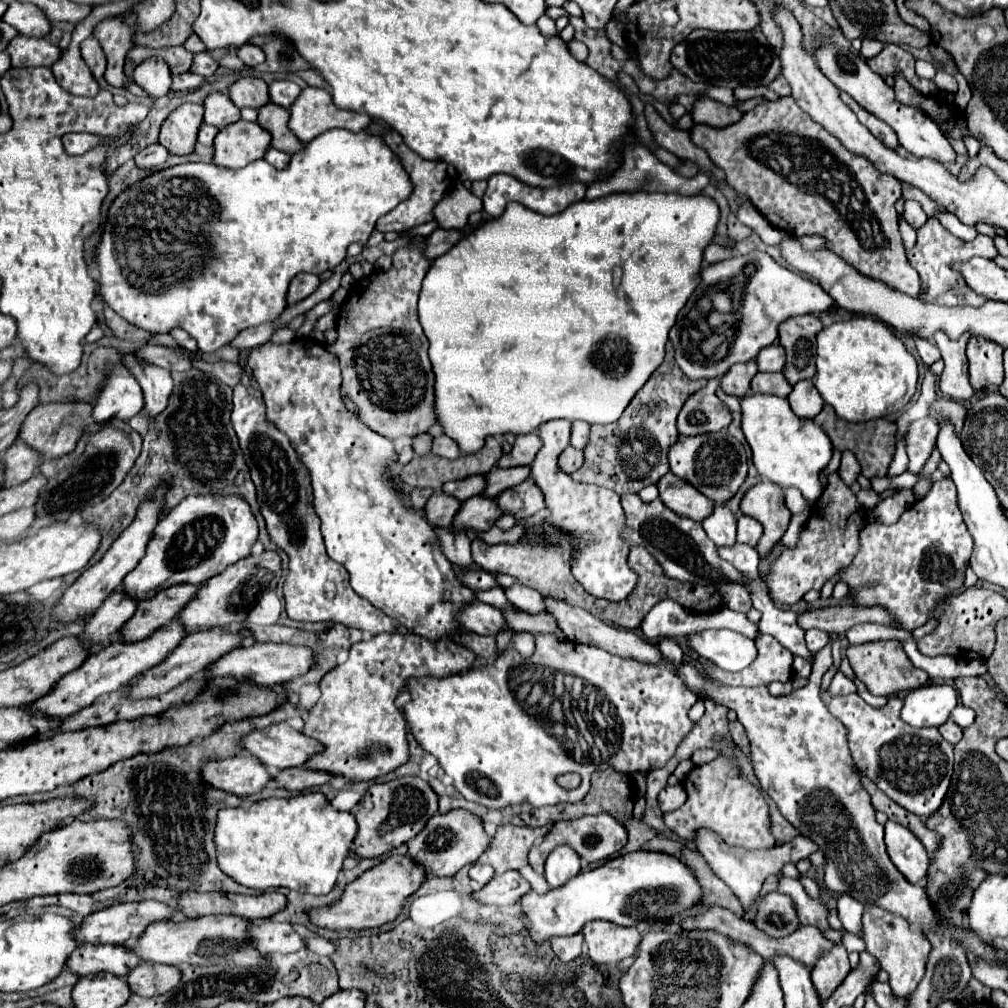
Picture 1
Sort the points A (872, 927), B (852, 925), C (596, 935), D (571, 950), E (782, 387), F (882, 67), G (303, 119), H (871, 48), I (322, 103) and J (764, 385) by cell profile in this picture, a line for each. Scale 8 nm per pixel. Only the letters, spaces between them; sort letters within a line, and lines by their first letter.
A
B
C
D
E J
F
G I
H

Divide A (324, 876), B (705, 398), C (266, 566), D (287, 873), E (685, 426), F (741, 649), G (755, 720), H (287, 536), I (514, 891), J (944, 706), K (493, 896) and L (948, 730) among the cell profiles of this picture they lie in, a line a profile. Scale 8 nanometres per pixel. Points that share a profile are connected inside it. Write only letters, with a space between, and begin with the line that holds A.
A D
B E
C
F
G
H
I K
J
L

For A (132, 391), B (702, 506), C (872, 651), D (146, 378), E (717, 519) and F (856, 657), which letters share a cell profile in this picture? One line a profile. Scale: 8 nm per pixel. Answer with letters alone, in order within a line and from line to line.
A
B
C F
D
E

